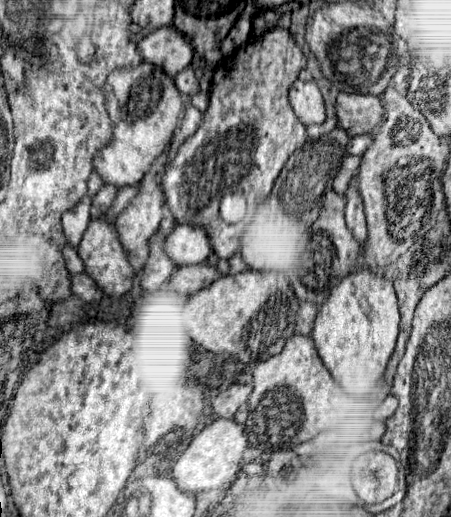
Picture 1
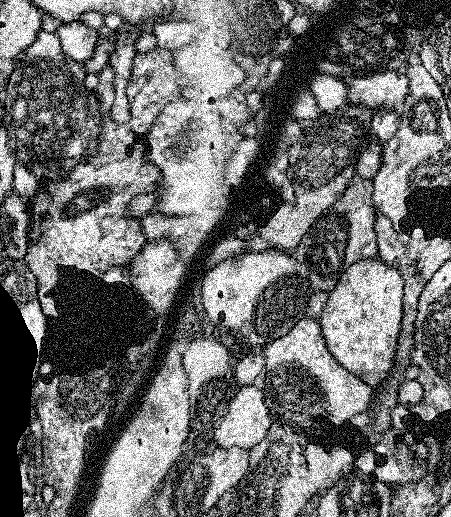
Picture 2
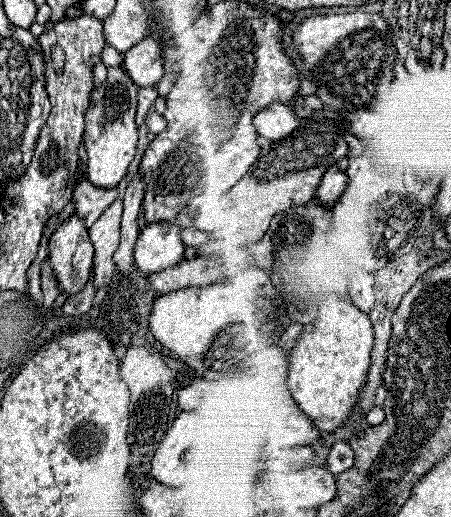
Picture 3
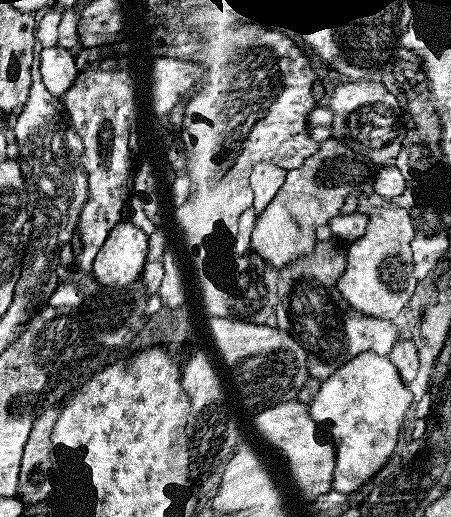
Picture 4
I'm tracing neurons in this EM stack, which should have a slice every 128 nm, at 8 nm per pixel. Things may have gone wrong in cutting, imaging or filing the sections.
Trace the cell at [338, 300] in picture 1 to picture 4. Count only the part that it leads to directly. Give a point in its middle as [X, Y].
[363, 404]

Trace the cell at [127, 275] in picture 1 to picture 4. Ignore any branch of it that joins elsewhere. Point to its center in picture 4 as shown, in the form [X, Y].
[122, 260]

